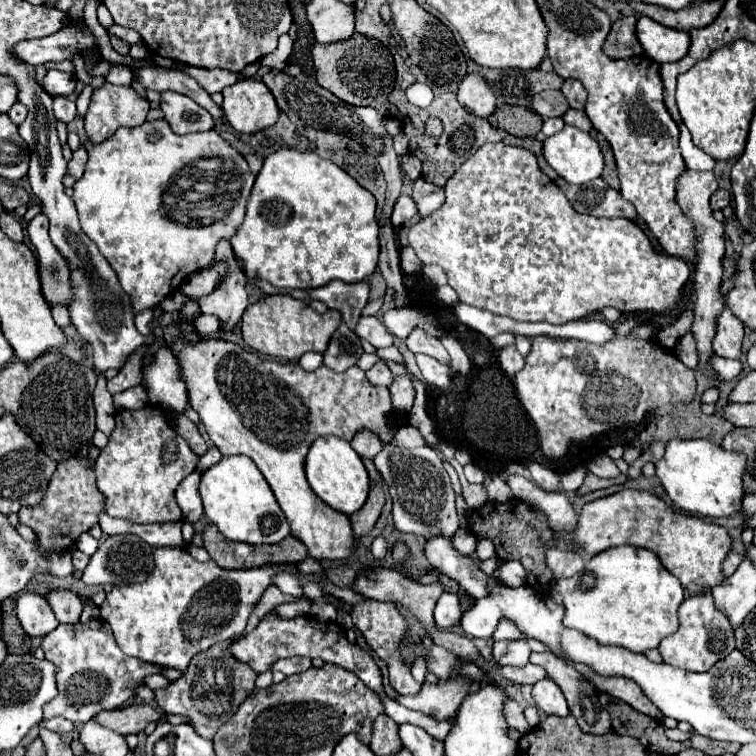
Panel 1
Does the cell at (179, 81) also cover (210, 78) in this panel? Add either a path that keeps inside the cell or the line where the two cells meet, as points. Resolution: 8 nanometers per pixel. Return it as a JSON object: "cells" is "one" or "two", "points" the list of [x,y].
{"cells":"two","points":[[185,71],[190,77],[193,77],[196,80],[196,83],[198,83],[198,85],[200,85],[202,89],[205,89],[211,96]]}

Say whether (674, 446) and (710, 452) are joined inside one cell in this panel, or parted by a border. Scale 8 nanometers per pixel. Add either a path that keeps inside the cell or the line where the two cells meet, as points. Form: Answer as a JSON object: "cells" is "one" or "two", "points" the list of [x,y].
{"cells":"one","points":[[692,449]]}

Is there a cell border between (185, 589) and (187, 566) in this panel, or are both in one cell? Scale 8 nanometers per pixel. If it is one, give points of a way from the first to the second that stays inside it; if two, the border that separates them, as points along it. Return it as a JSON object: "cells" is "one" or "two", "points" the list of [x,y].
{"cells":"one","points":[[185,578]]}

